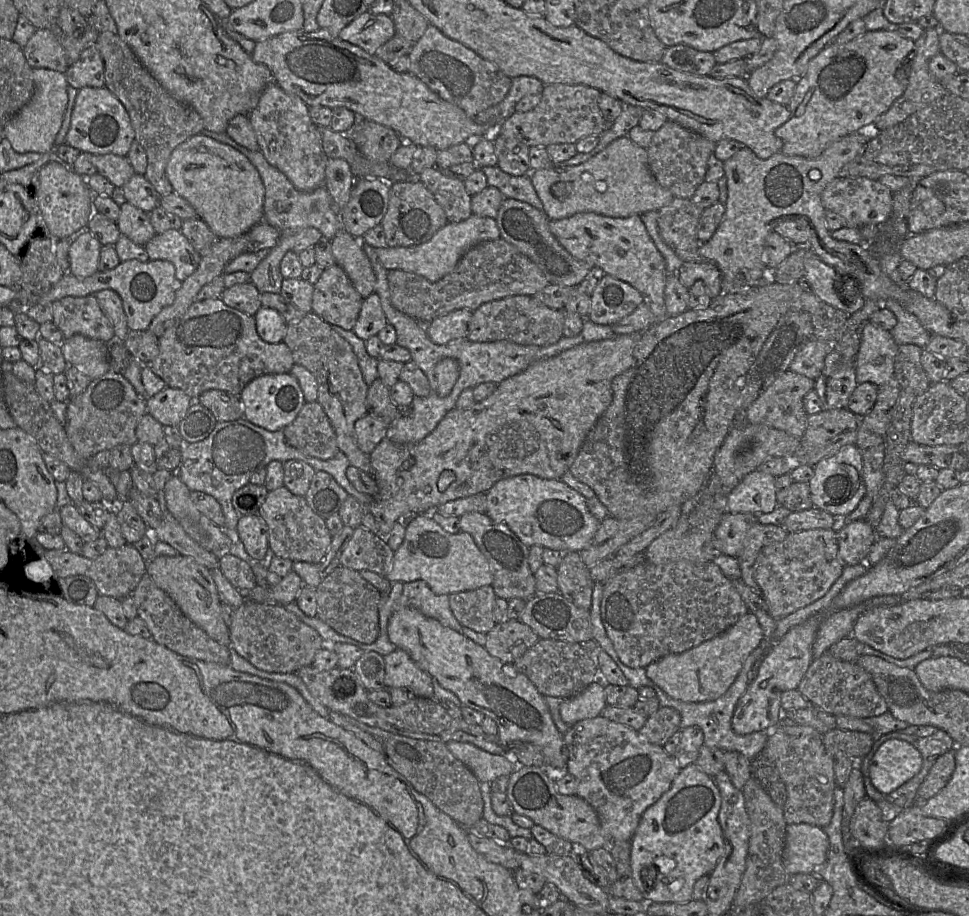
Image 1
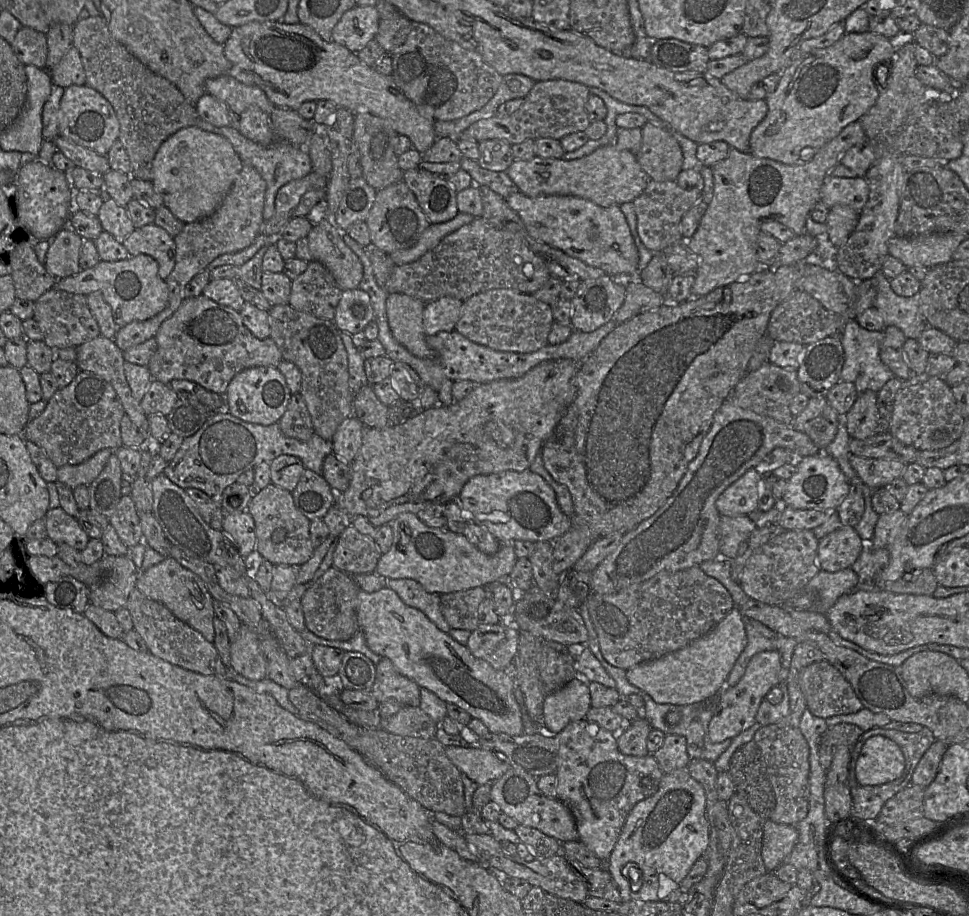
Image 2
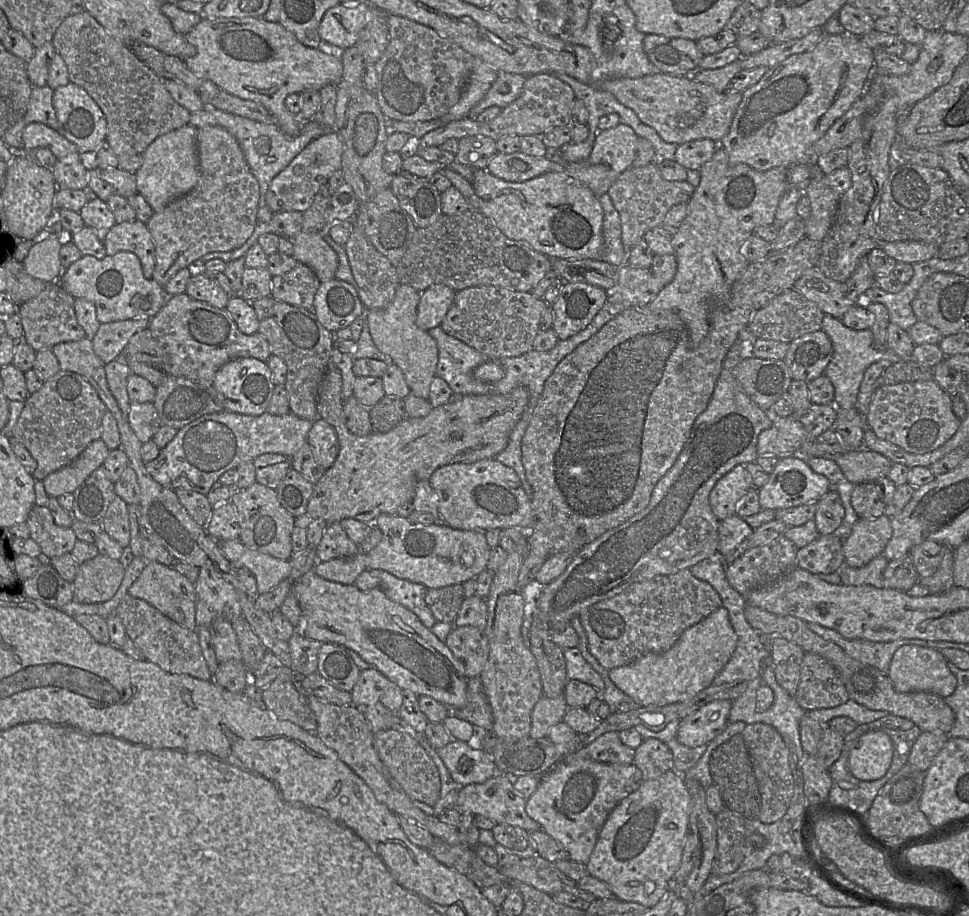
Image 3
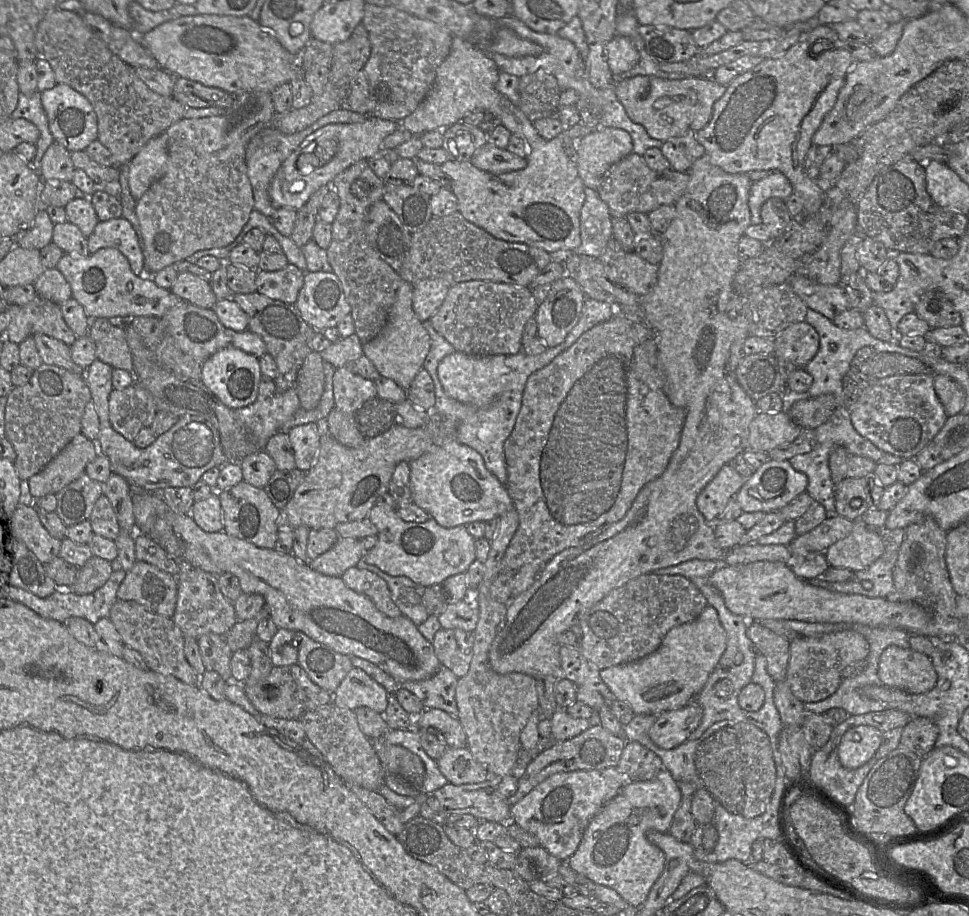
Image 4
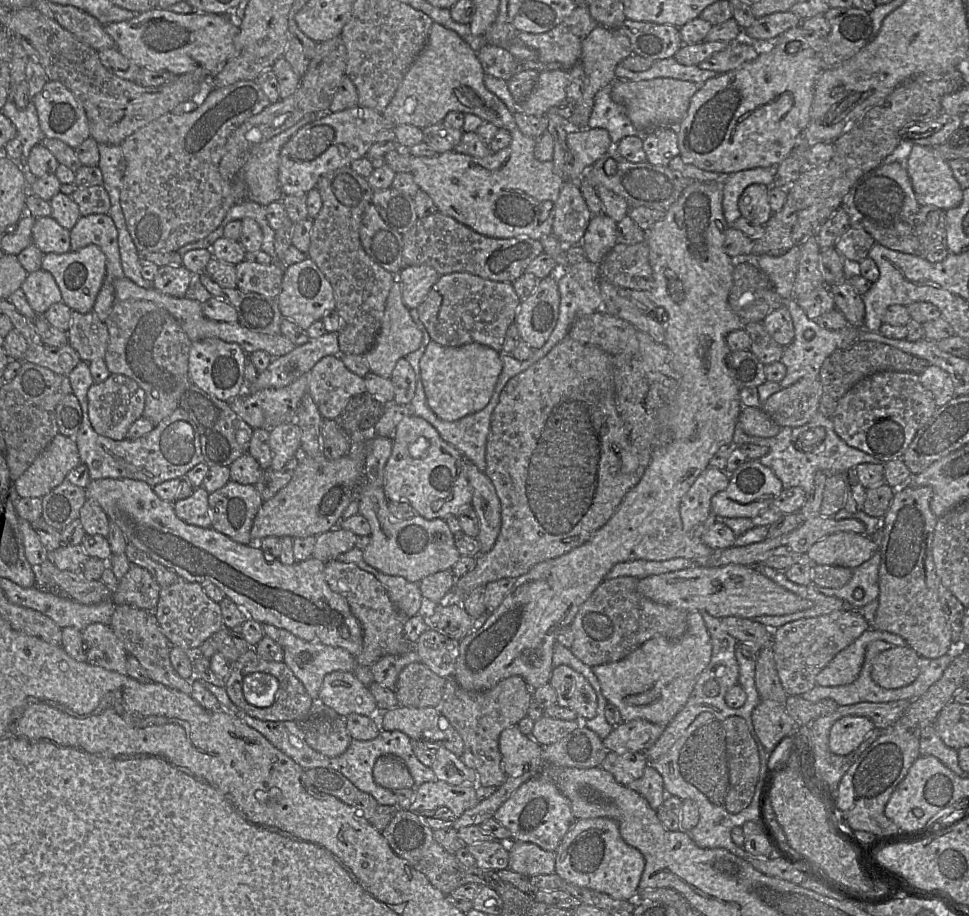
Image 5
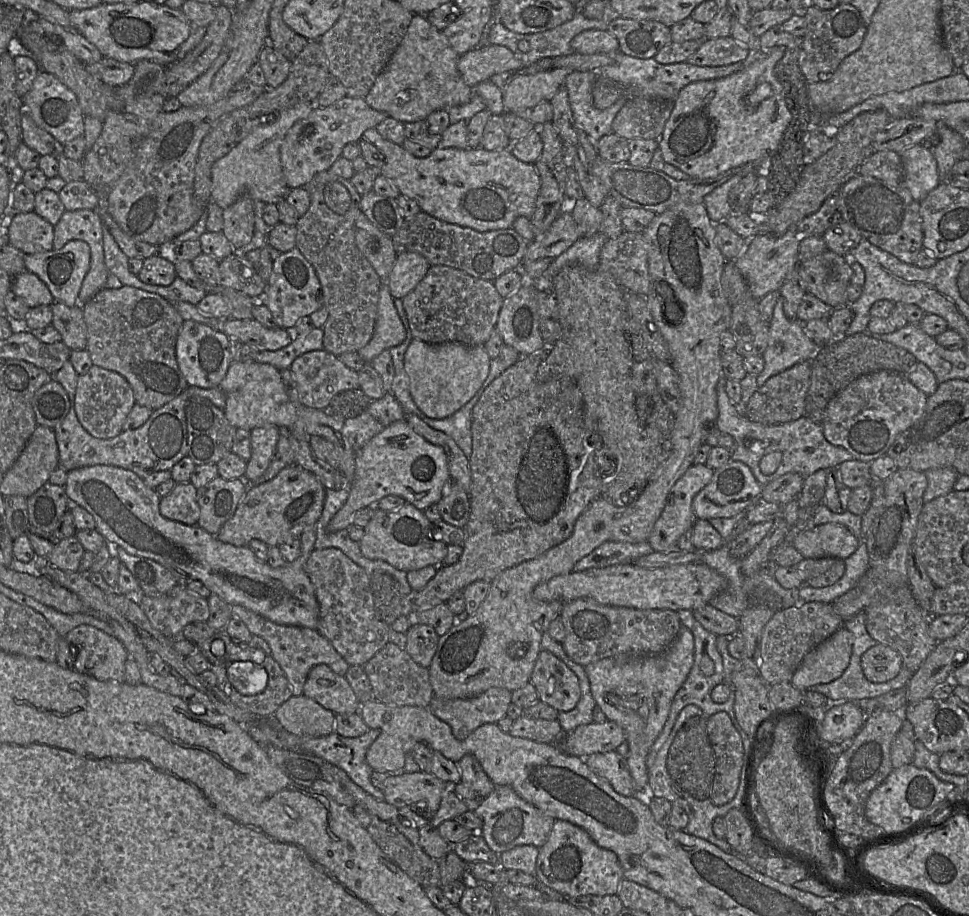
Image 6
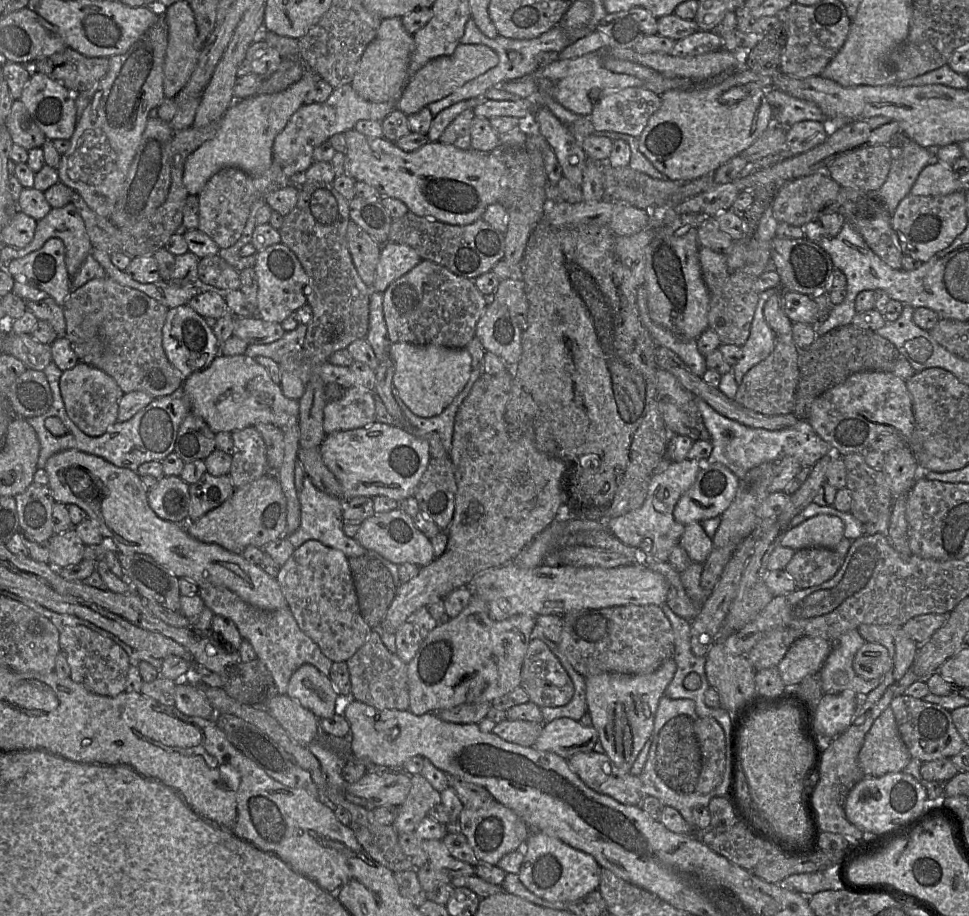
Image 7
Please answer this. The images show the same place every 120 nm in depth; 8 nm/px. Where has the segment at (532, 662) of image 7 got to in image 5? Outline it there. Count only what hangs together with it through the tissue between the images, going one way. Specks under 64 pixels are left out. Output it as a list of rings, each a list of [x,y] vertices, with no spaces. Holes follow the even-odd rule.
[[[567,665],[553,668],[548,682],[556,692],[556,704],[575,711],[579,716],[592,719],[597,713],[598,699],[588,680]]]

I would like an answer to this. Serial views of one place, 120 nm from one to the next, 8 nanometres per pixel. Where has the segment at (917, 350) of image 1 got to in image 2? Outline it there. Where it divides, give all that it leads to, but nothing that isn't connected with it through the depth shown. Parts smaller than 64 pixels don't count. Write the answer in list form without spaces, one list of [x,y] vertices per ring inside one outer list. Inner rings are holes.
[[[886,326],[884,339],[880,345],[880,358],[888,366],[894,377],[909,379],[913,376],[903,350],[906,336],[895,326]]]

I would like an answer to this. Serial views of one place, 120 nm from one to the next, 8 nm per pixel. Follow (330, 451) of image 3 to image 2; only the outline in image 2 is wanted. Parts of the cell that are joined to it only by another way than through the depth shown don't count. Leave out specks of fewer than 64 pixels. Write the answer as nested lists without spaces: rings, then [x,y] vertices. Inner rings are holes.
[[[356,417],[345,419],[331,439],[332,454],[342,462],[350,463],[362,444],[366,426]]]

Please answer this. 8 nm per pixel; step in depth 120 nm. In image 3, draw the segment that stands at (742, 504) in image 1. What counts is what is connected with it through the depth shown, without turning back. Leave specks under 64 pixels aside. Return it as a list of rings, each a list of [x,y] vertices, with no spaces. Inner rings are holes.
[[[737,465],[724,475],[709,495],[709,503],[717,519],[720,521],[734,515],[737,503],[752,488],[745,465]]]

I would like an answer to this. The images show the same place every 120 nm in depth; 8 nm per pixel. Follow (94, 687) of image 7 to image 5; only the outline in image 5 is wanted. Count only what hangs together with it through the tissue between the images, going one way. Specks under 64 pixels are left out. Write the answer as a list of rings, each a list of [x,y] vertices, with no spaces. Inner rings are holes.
[[[92,623],[82,630],[86,662],[104,669],[127,674],[127,652],[108,624]]]

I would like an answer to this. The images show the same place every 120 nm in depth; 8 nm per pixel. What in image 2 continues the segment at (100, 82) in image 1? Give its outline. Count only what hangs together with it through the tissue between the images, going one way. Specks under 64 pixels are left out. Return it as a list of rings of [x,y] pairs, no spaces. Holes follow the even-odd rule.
[[[71,46],[50,71],[54,85],[66,88],[71,85],[86,85],[86,75],[78,49]]]

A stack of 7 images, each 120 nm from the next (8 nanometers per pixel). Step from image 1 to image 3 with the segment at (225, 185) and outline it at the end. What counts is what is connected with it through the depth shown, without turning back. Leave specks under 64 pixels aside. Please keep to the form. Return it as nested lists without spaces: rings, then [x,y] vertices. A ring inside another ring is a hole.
[[[186,125],[156,138],[146,149],[140,168],[135,173],[137,190],[155,212],[172,200],[190,192],[199,180],[196,138],[198,128]]]

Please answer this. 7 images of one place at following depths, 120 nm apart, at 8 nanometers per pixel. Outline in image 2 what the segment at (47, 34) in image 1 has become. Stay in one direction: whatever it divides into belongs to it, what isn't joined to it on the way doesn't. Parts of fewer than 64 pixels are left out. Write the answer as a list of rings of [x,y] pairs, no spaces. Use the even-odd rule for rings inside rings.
[[[22,27],[10,44],[17,58],[25,66],[46,68],[48,47],[45,33]]]

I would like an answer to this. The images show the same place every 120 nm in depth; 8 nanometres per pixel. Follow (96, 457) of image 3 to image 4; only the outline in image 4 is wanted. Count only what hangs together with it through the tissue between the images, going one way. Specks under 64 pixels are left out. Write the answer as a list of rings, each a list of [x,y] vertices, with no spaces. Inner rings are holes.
[[[78,434],[43,470],[28,479],[31,495],[41,498],[58,493],[84,474],[87,464],[98,454],[96,441]]]

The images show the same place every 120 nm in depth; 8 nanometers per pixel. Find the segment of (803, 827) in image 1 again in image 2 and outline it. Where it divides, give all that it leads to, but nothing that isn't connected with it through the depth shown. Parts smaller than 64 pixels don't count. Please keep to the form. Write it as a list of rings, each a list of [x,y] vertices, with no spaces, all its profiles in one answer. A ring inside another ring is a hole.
[[[765,821],[763,828],[762,858],[769,872],[774,871],[792,852],[798,840],[795,825]]]

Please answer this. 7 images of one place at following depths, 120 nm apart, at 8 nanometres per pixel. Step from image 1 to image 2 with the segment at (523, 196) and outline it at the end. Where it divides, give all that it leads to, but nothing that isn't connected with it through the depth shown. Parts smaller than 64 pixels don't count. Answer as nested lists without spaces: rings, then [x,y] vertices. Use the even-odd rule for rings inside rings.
[[[464,157],[459,163],[461,169],[471,175],[475,184],[486,186],[504,198],[520,191],[506,172],[487,170],[482,168],[477,161]]]

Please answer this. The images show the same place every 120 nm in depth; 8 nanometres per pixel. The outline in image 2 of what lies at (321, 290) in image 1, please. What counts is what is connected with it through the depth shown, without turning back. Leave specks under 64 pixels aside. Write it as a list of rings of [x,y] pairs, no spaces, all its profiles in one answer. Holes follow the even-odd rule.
[[[308,262],[307,269],[292,280],[289,305],[318,318],[333,321],[343,290],[320,262]]]

